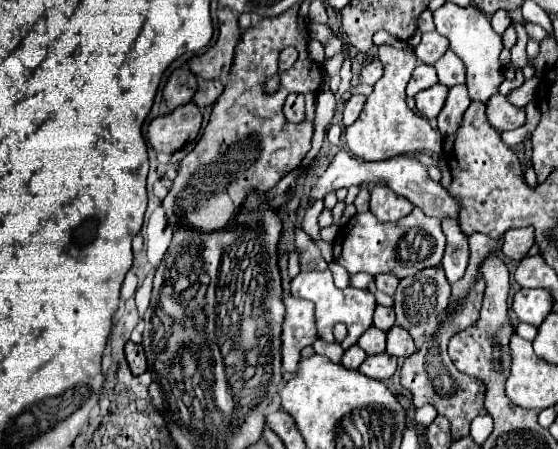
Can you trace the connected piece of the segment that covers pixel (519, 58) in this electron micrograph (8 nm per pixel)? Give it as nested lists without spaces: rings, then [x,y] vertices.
[[[514,23],[514,29],[516,29],[518,39],[516,39],[514,47],[510,49],[510,53],[512,53],[510,65],[522,69],[522,67],[526,67],[526,41],[528,41],[528,35],[526,35],[526,29],[524,29],[522,23]]]

